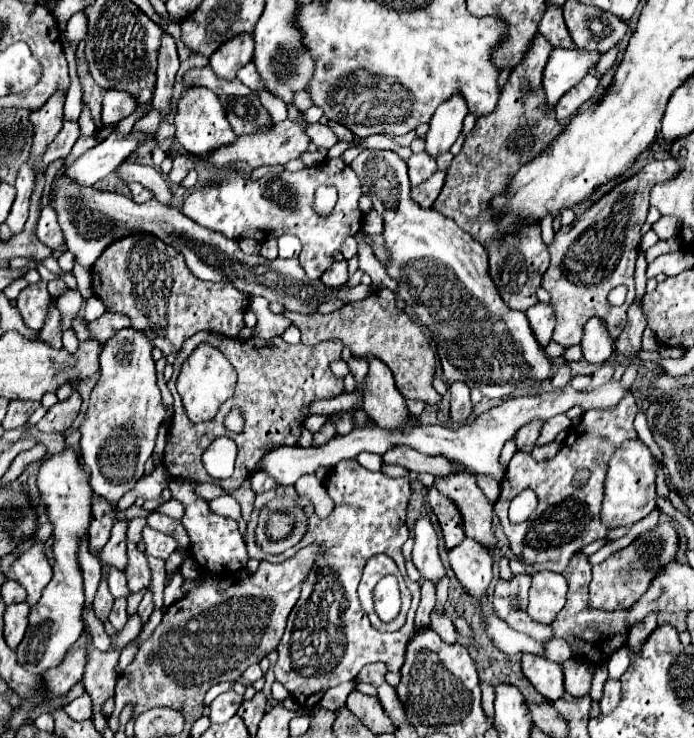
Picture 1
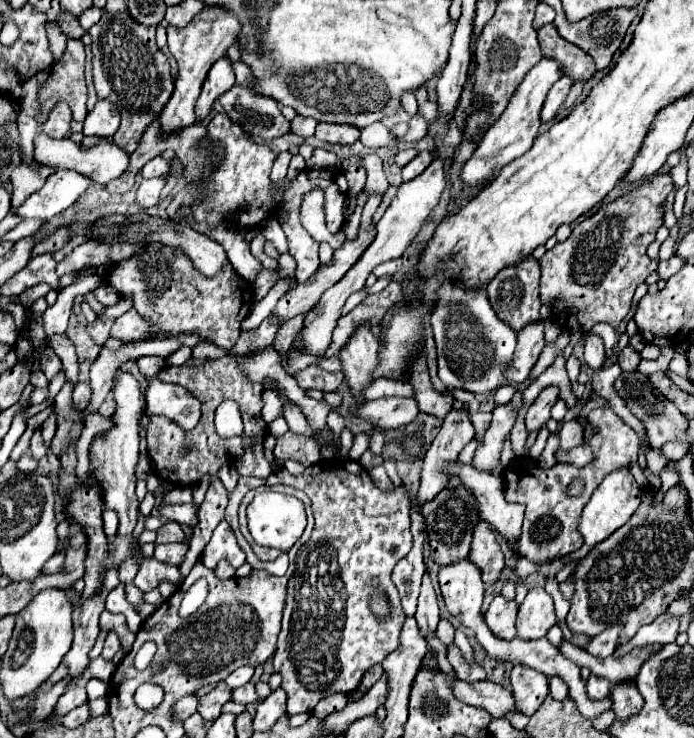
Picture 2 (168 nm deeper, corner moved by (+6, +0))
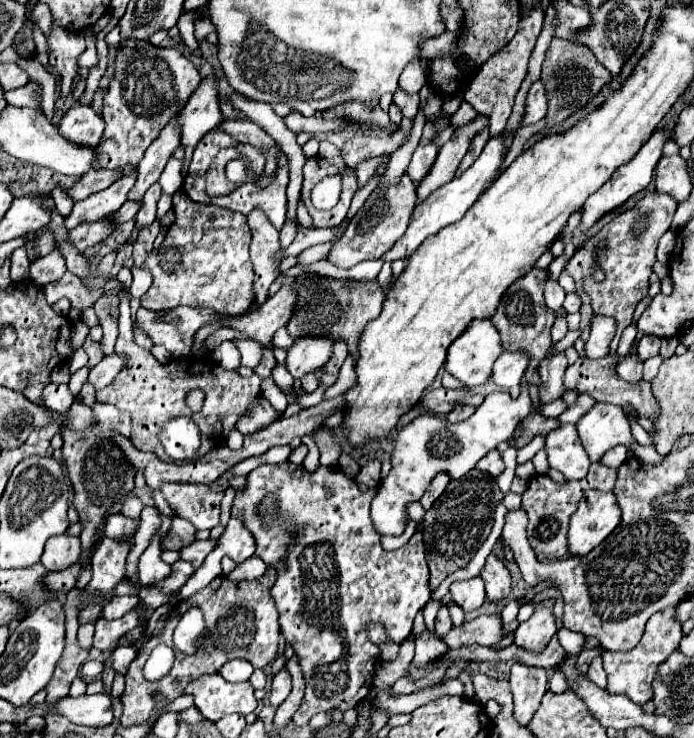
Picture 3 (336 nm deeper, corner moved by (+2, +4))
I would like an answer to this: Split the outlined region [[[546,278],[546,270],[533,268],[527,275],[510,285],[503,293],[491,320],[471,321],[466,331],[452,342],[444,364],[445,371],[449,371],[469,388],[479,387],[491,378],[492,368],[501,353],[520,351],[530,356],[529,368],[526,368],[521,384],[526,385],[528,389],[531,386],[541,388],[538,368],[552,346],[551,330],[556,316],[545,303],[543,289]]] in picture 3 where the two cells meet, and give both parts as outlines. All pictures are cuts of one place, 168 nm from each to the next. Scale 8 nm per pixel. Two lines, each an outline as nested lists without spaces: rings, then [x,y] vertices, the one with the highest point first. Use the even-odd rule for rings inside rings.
[[[533,268],[524,277],[515,281],[499,301],[495,315],[491,318],[492,324],[502,340],[504,352],[520,351],[529,354],[529,368],[526,368],[521,384],[527,388],[535,386],[541,388],[541,380],[538,373],[540,362],[546,357],[549,347],[552,346],[551,330],[555,322],[556,313],[546,306],[543,289],[547,278],[546,270]]]
[[[476,319],[471,321],[466,331],[461,333],[448,348],[445,371],[449,371],[460,383],[464,383],[469,388],[479,387],[491,378],[494,363],[503,352],[500,333],[492,324],[492,320]]]

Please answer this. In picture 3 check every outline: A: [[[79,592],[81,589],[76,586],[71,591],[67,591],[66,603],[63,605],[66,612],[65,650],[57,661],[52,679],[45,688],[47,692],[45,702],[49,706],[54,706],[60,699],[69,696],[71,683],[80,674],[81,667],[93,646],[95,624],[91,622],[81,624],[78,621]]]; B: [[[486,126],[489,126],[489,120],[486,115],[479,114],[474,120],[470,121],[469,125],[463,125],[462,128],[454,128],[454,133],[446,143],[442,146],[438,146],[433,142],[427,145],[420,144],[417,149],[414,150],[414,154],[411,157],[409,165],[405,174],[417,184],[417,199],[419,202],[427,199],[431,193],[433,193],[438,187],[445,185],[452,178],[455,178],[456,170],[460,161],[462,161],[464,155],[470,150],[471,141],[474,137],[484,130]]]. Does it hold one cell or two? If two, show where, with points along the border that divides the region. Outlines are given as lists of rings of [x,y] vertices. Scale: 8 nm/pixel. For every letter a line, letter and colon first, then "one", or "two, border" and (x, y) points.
A: two, border (80, 623), (75, 637), (82, 647), (89, 649)
B: two, border (439, 147), (429, 171), (417, 184)

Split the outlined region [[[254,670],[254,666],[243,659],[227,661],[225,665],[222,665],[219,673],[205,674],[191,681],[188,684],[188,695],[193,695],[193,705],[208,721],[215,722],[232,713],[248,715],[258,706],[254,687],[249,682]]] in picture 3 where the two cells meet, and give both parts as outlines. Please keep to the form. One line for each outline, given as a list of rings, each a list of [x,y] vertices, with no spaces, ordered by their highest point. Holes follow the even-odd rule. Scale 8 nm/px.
[[[243,659],[227,661],[220,668],[219,674],[229,683],[243,683],[250,680],[254,666]]]
[[[219,673],[205,674],[188,684],[193,705],[208,721],[218,721],[232,713],[248,715],[258,706],[254,687],[249,681],[229,683]]]

